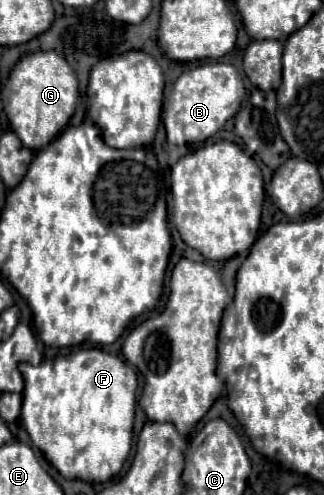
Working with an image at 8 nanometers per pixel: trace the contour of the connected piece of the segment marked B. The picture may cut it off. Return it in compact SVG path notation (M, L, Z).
M205 63L191 71L185 71L173 87L171 99L163 109L163 125L171 143L201 143L217 133L229 117L233 117L243 98L245 85L237 75L237 69L229 63Z

